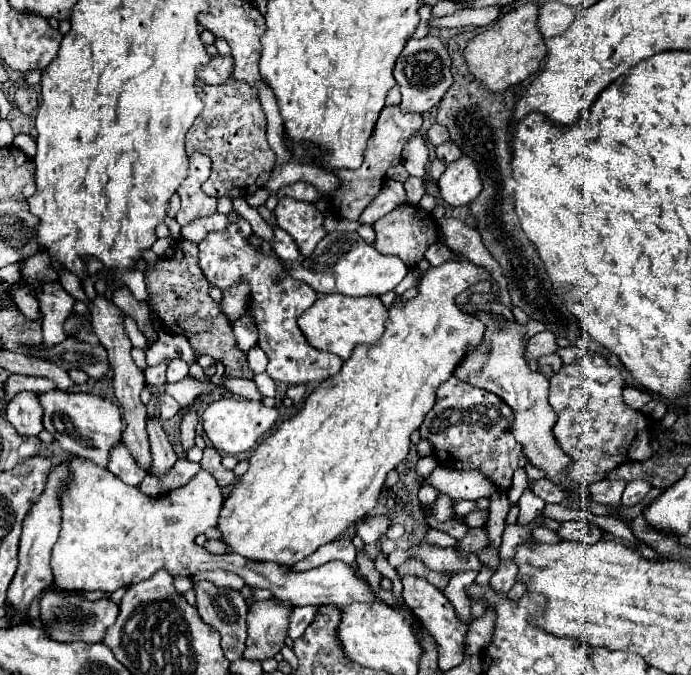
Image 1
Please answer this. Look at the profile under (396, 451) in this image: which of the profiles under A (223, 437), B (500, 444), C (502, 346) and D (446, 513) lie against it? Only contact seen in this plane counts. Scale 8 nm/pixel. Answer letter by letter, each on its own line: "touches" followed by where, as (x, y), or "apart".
A: touches (265, 436)
B: touches (435, 399)
C: touches (473, 346)
D: apart

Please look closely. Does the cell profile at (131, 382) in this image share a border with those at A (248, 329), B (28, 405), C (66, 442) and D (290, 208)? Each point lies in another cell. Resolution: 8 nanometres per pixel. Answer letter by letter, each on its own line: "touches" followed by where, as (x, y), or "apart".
A: apart
B: apart
C: touches (122, 420)
D: apart

